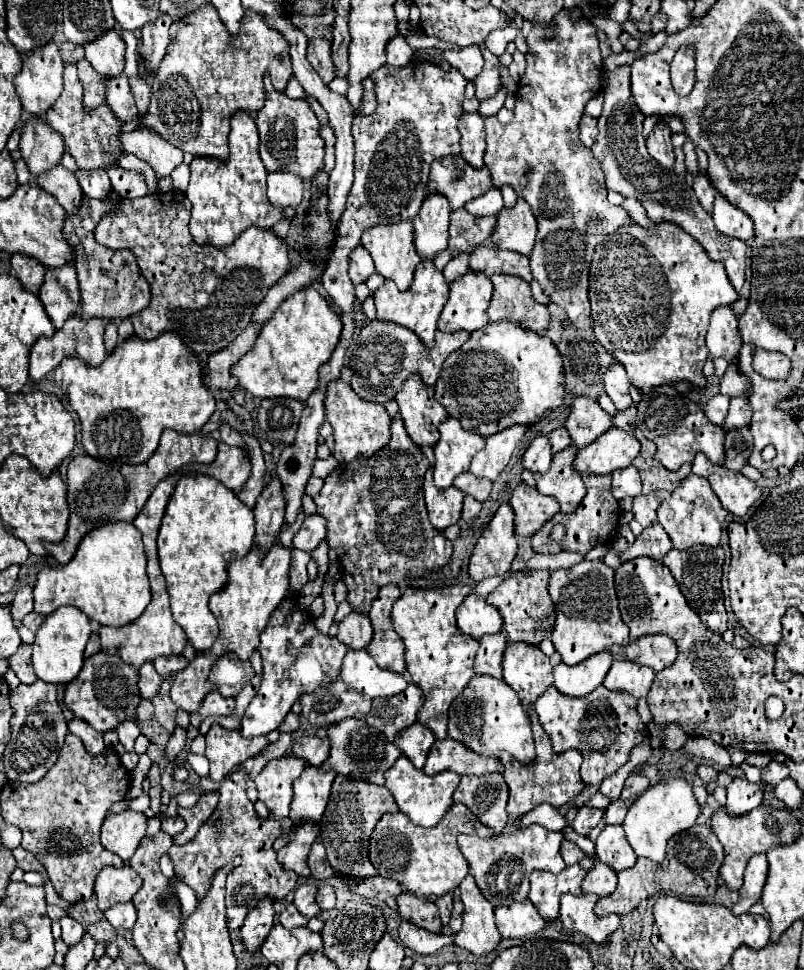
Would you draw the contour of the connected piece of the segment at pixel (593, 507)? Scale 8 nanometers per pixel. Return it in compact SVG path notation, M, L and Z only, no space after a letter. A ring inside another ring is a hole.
M583 474L583 482L585 482L585 488L587 488L587 494L581 500L579 508L575 512L571 512L571 514L557 512L557 516L553 516L553 520L559 520L567 528L565 542L551 542L551 538L549 538L551 524L547 522L541 528L541 532L537 532L537 536L531 536L535 552L551 552L551 554L555 554L555 552L561 552L561 550L575 550L575 552L583 552L585 554L595 544L605 544L611 538L611 534L617 528L617 518L621 514L619 502L611 494L611 474L605 474L605 476Z

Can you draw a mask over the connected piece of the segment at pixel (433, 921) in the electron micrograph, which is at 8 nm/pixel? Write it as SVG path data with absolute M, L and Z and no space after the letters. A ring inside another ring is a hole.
M403 892L397 896L397 906L399 906L399 914L425 928L431 932L439 932L441 930L441 920L439 920L439 908L435 906L435 902L427 900L427 898L417 898L415 894Z

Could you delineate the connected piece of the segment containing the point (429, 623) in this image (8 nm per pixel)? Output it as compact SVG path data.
M453 584L453 586L441 586L441 588L415 588L407 586L401 598L393 604L393 626L397 628L399 636L405 640L405 662L411 682L417 682L417 686L425 694L425 702L421 710L417 712L417 720L433 730L437 738L447 736L447 710L451 702L457 698L457 694L465 688L465 684L473 678L473 660L479 648L479 642L471 636L465 636L455 620L455 610L461 606L465 596L471 592L471 586L467 584Z

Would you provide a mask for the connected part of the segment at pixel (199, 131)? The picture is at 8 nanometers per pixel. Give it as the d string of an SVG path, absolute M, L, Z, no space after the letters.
M203 4L197 12L175 20L170 31L174 33L165 60L153 76L149 112L127 122L125 130L131 132L137 124L145 124L183 152L225 160L229 156L229 116L237 110L257 112L261 108L265 100L263 74L269 72L275 88L285 90L293 74L289 42L253 10L245 12L241 30L231 34L213 4Z

